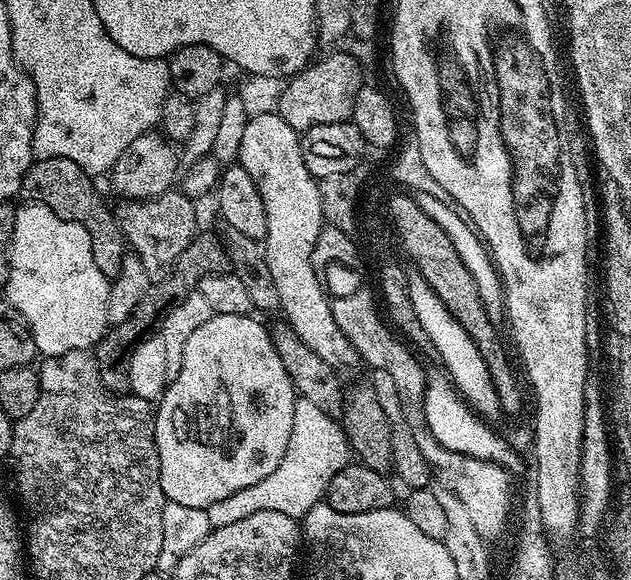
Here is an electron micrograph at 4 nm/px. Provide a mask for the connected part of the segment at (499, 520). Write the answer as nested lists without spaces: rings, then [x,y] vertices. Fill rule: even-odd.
[[[349,292],[346,296],[339,297],[338,300],[334,299],[332,305],[333,317],[339,330],[343,330],[343,334],[357,351],[358,357],[362,361],[366,360],[370,369],[387,370],[387,374],[391,374],[391,379],[395,381],[395,386],[399,390],[403,418],[423,458],[429,463],[430,469],[436,475],[438,472],[442,476],[441,480],[445,487],[453,491],[459,501],[463,502],[472,525],[475,526],[482,540],[492,542],[492,540],[499,539],[505,532],[505,523],[509,520],[509,481],[511,481],[509,472],[498,464],[492,464],[491,461],[445,449],[436,440],[435,435],[428,428],[427,418],[424,417],[426,369],[422,361],[391,331],[390,325],[386,323],[379,311],[379,304],[374,293],[372,296],[369,292]]]

